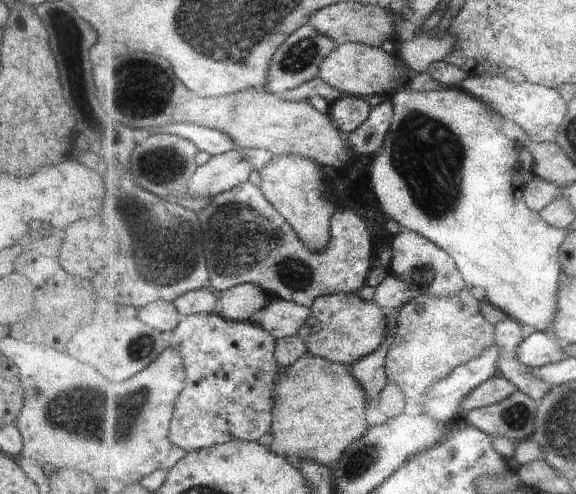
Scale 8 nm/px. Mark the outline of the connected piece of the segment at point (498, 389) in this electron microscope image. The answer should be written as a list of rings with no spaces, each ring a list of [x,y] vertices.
[[[496,375],[487,383],[480,385],[464,402],[461,413],[468,413],[475,408],[486,408],[502,402],[504,399],[521,392],[518,385],[504,375]]]

